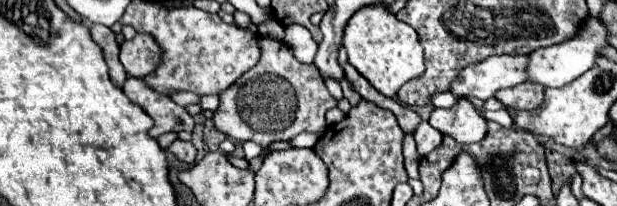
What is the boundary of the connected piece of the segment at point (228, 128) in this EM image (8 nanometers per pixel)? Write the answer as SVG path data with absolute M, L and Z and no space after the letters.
M263 37L261 51L261 63L247 71L235 87L223 91L221 107L213 117L215 127L227 137L255 141L265 151L273 141L289 141L303 131L323 133L327 127L325 113L337 107L337 101L327 91L323 79L319 79L315 65L299 63L283 41Z

